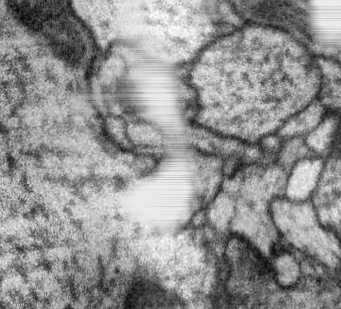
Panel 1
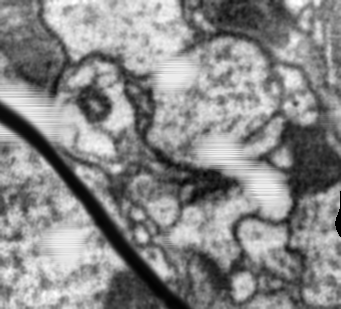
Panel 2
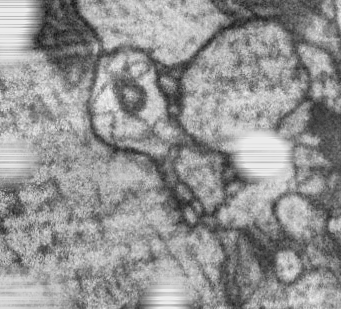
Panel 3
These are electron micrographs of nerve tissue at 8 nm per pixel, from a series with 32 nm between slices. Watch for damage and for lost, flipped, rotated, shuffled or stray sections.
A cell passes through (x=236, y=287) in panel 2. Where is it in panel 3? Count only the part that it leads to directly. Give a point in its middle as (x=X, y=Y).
(x=288, y=264)

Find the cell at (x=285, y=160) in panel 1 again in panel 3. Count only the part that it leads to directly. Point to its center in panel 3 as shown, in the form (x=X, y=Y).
(x=304, y=158)

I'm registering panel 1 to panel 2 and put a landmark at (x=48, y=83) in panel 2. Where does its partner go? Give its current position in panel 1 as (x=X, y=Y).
(x=86, y=69)

